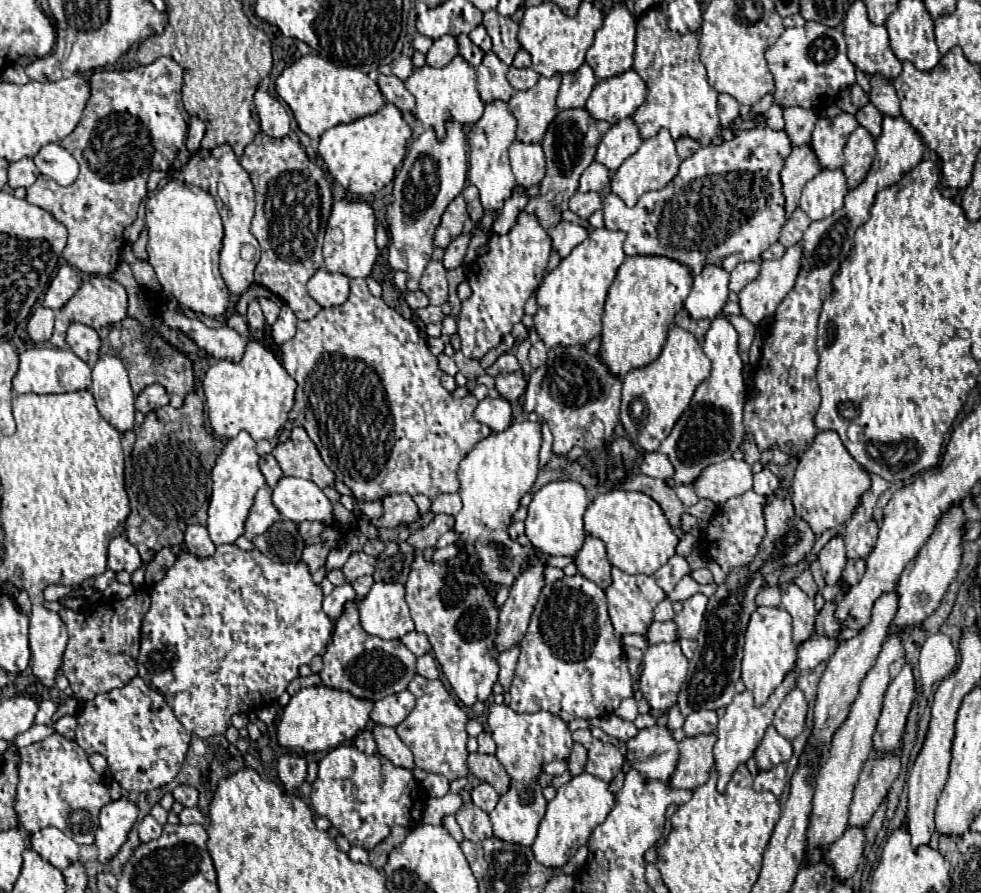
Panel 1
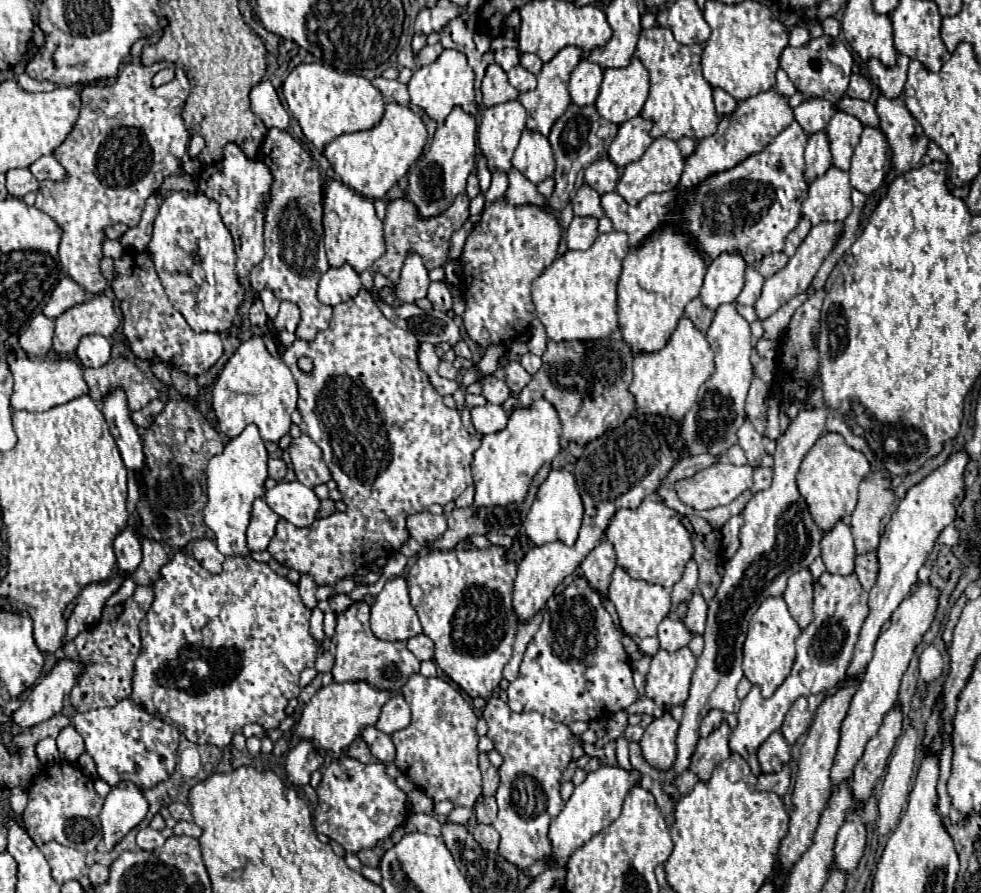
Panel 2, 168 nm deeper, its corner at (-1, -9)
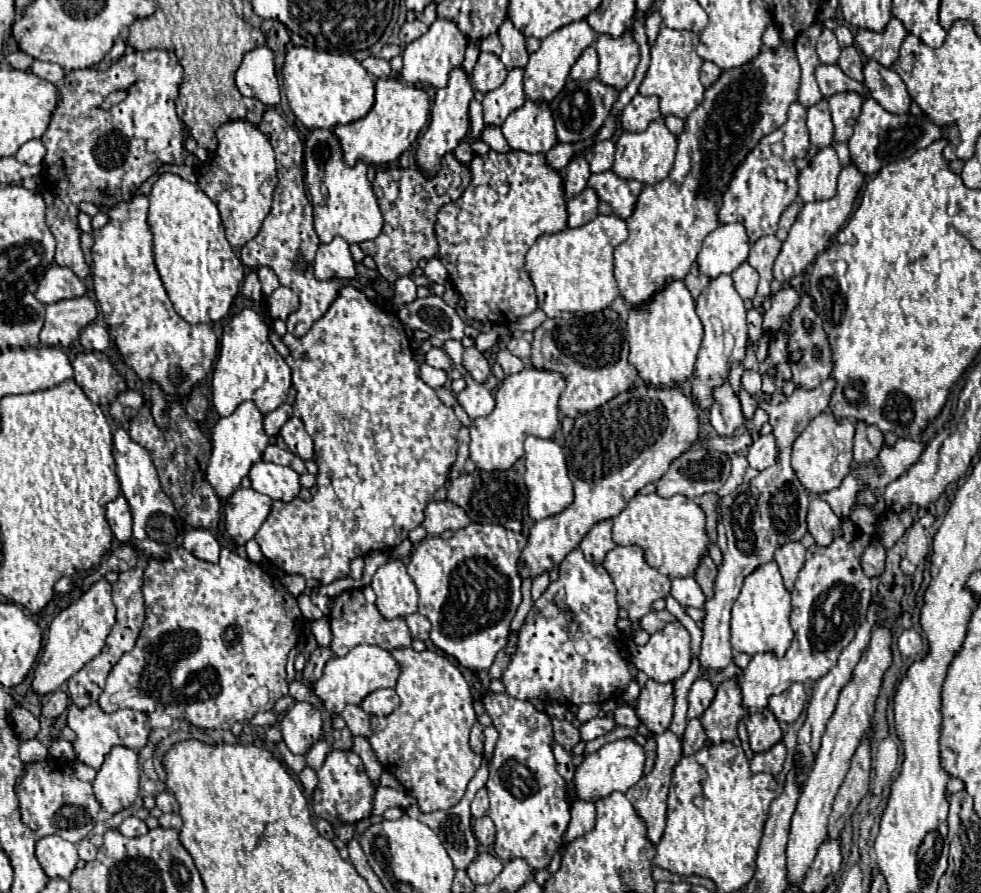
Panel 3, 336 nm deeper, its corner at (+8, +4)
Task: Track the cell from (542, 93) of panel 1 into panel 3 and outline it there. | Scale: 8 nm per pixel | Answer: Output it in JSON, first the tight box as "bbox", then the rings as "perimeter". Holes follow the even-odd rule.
{"bbox":[524,19,596,103],"perimeter":[[[586,19],[582,21],[574,21],[566,27],[560,27],[558,31],[554,31],[552,35],[548,35],[540,49],[530,55],[530,61],[524,69],[524,93],[530,101],[534,103],[550,103],[554,99],[554,95],[558,95],[558,91],[562,91],[568,75],[570,75],[570,67],[574,65],[574,59],[578,59],[578,55],[590,47],[594,43],[596,35],[590,29],[590,25],[586,23]]]}

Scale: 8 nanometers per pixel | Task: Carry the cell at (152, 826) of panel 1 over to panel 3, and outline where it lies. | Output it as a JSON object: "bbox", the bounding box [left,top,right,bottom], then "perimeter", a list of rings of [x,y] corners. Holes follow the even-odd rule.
{"bbox":[118,817,148,837],"perimeter":[[[128,817],[128,819],[118,827],[118,831],[120,831],[122,835],[126,835],[126,837],[138,837],[138,835],[146,835],[146,833],[148,833],[148,827],[146,827],[146,823],[144,823],[142,819],[138,819],[138,817]]]}

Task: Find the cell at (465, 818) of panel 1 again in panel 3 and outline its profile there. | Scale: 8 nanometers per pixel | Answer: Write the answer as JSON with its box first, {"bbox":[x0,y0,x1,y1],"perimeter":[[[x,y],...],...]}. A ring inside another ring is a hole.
{"bbox":[472,815,496,847],"perimeter":[[[484,815],[484,817],[480,817],[480,819],[474,819],[472,829],[474,829],[476,839],[478,839],[484,847],[490,847],[490,845],[494,843],[496,831],[494,831],[494,823],[492,823],[492,819],[490,819],[488,815]]]}

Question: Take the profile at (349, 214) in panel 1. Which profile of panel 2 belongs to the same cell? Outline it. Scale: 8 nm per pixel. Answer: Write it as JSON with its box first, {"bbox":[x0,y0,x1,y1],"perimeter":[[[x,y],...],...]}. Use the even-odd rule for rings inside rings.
{"bbox":[323,180,385,272],"perimeter":[[[329,180],[325,186],[323,200],[323,230],[325,230],[325,250],[329,266],[337,268],[349,262],[357,272],[369,270],[371,264],[383,256],[385,240],[383,240],[383,222],[377,218],[373,202],[363,198],[341,180]]]}

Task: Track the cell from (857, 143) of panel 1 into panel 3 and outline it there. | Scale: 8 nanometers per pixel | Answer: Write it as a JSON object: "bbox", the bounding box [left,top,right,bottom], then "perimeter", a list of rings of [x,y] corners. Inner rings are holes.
{"bbox":[848,97,942,175],"perimeter":[[[868,97],[862,105],[862,113],[858,117],[858,123],[854,127],[854,135],[848,141],[850,159],[864,175],[878,173],[884,165],[894,163],[898,159],[906,159],[914,155],[914,151],[920,151],[942,137],[942,129],[930,123],[926,115],[914,117],[912,113],[906,115],[890,115],[884,111],[872,97]]]}

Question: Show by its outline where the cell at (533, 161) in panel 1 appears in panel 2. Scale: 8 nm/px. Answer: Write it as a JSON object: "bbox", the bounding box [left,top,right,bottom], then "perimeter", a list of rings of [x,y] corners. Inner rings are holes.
{"bbox":[511,128,555,184],"perimeter":[[[529,128],[523,130],[511,162],[533,184],[551,178],[555,172],[555,160],[547,136],[539,136],[539,132],[531,132]]]}

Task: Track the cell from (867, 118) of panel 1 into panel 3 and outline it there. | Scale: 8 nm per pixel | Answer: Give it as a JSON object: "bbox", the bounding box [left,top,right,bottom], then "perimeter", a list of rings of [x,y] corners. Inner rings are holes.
{"bbox":[816,65,866,99],"perimeter":[[[818,65],[816,67],[816,81],[818,81],[820,91],[822,91],[822,95],[826,99],[832,97],[834,93],[848,93],[848,91],[854,91],[858,95],[866,93],[864,85],[854,81],[854,79],[850,79],[850,77],[846,77],[838,65],[834,65],[834,67]]]}

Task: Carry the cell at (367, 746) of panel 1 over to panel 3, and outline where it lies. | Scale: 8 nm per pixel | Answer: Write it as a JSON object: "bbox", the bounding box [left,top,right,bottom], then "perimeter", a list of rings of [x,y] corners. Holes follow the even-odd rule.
{"bbox":[332,727,354,751],"perimeter":[[[344,727],[344,729],[334,729],[334,743],[332,743],[334,749],[350,751],[352,745],[354,745],[354,735],[350,733],[348,727]]]}

